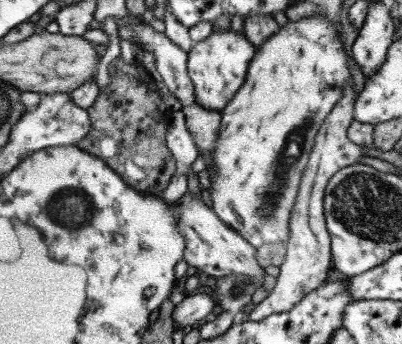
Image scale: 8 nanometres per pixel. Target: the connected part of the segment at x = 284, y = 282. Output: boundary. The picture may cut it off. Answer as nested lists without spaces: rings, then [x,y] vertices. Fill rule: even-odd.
[[[348,81],[346,86],[342,89],[342,96],[337,100],[333,109],[328,113],[328,116],[323,120],[319,126],[311,151],[308,155],[307,165],[302,171],[299,185],[297,186],[297,195],[294,199],[292,208],[290,209],[288,221],[288,239],[285,241],[285,255],[284,260],[278,265],[279,273],[276,277],[276,282],[269,292],[269,294],[260,302],[254,305],[254,308],[249,313],[249,320],[259,321],[267,318],[268,315],[278,314],[279,312],[288,312],[291,307],[295,306],[304,295],[310,294],[316,287],[319,287],[327,281],[327,272],[332,269],[332,259],[330,254],[330,237],[325,229],[324,211],[322,208],[322,197],[324,194],[324,187],[327,185],[328,179],[337,173],[341,168],[348,167],[355,164],[357,160],[363,156],[363,147],[354,144],[347,136],[346,131],[349,124],[353,120],[353,106],[357,96],[353,94],[351,88],[352,81]]]

